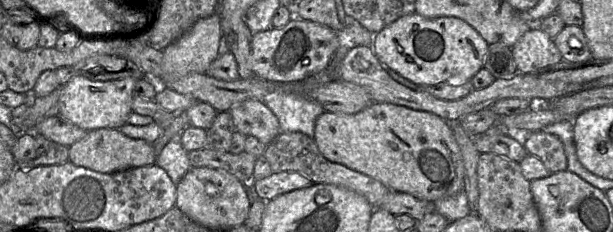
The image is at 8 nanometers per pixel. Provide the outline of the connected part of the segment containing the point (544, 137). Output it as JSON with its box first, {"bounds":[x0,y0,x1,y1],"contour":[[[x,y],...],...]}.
{"bounds":[519,130,567,173],"contour":[[[541,130],[519,135],[528,154],[538,157],[550,173],[567,170],[567,157],[561,140]]]}

